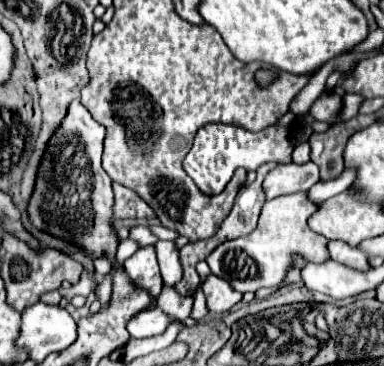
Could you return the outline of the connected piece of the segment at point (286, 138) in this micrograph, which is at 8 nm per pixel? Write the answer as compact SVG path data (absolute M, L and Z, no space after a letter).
M293 121L289 127L281 127L275 123L273 127L265 127L263 131L255 133L255 131L247 131L245 127L239 127L239 125L207 123L197 131L195 143L193 143L191 151L187 153L183 167L185 167L187 175L197 183L197 187L205 195L219 195L239 167L243 167L247 171L255 171L257 167L261 167L263 163L269 163L269 161L291 163L291 153L293 153L291 137L295 135L293 129L299 129L299 127L301 127L299 121Z

